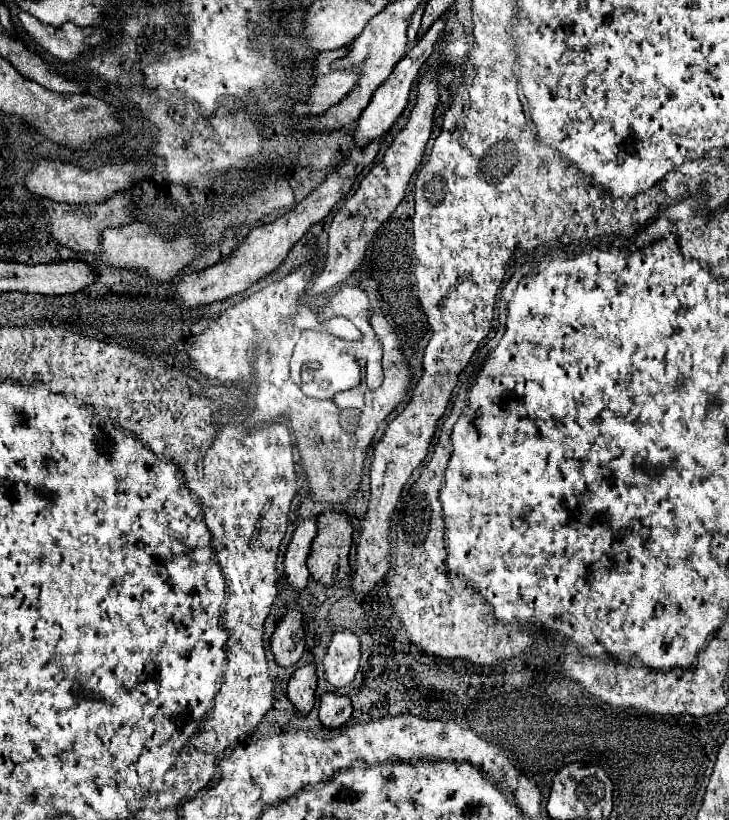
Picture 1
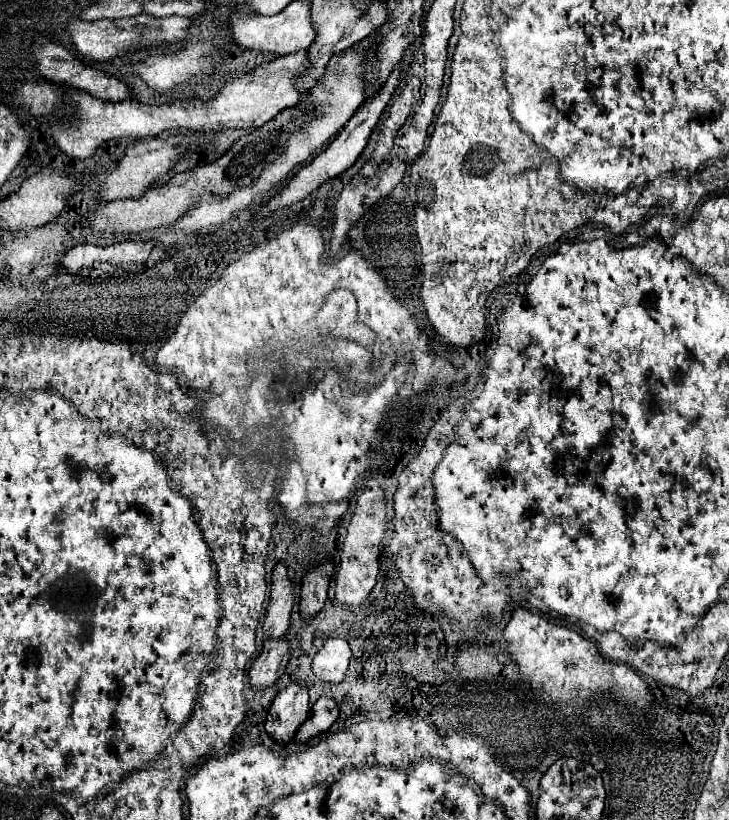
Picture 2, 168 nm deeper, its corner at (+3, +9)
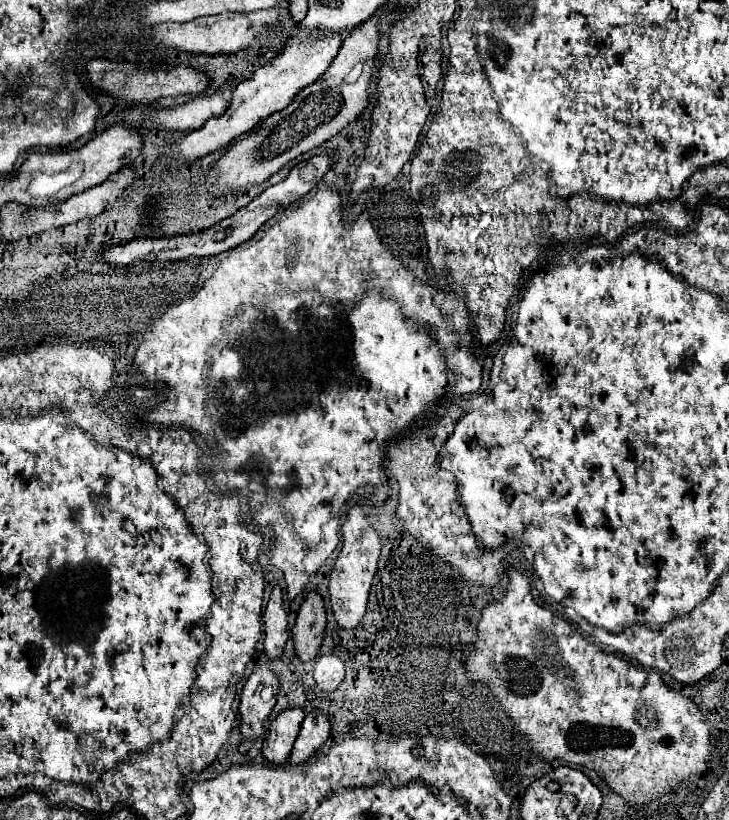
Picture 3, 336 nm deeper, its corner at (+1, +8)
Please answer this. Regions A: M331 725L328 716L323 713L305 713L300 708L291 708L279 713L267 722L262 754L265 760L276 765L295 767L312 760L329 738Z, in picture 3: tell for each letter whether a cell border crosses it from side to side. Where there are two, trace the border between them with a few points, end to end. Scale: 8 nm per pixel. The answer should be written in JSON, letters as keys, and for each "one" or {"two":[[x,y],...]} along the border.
{"A":{"two":[[306,713],[294,739],[288,758],[289,763]]}}

